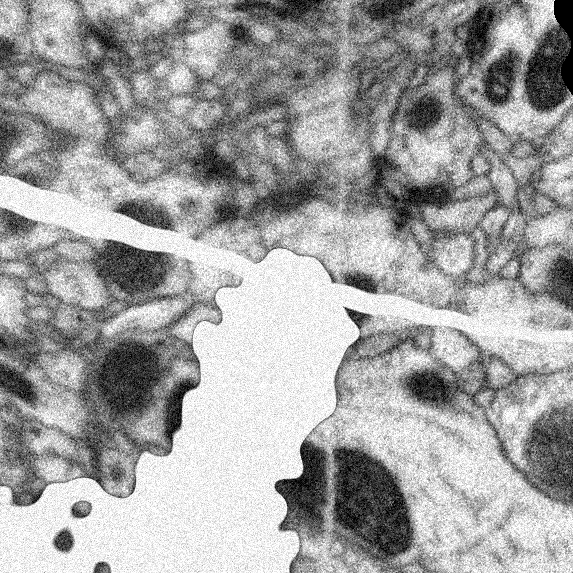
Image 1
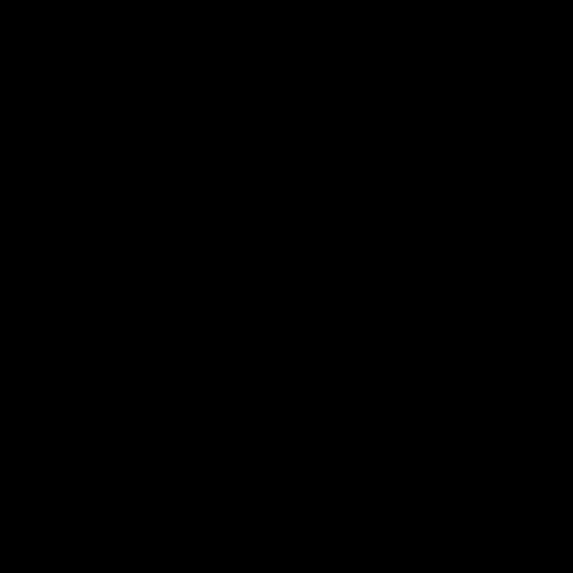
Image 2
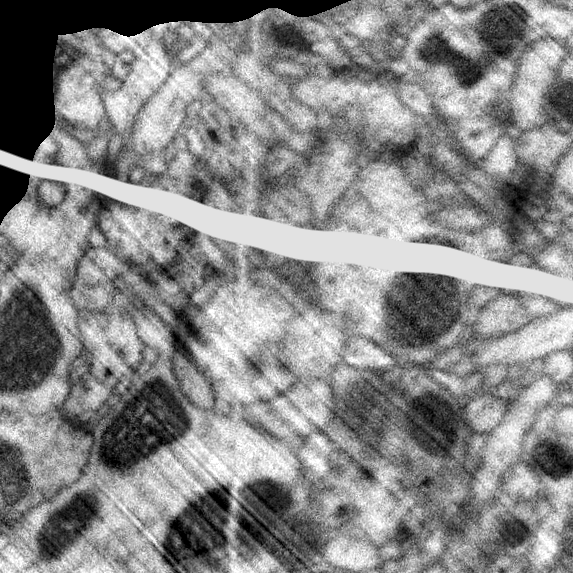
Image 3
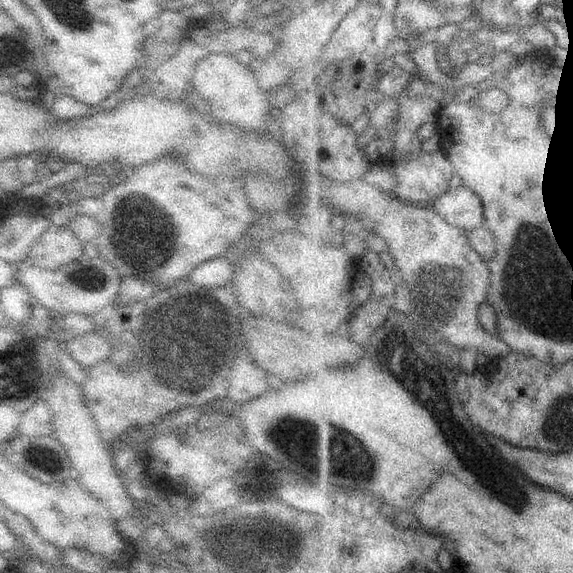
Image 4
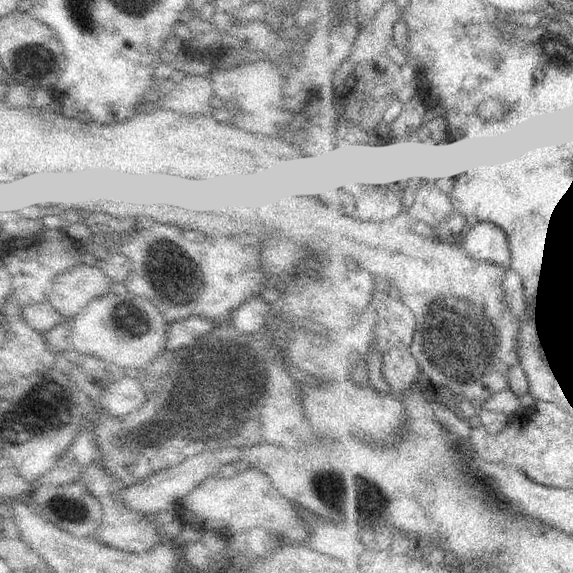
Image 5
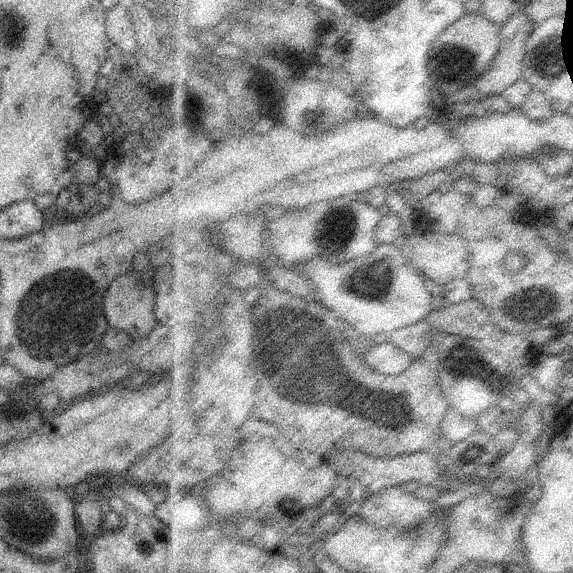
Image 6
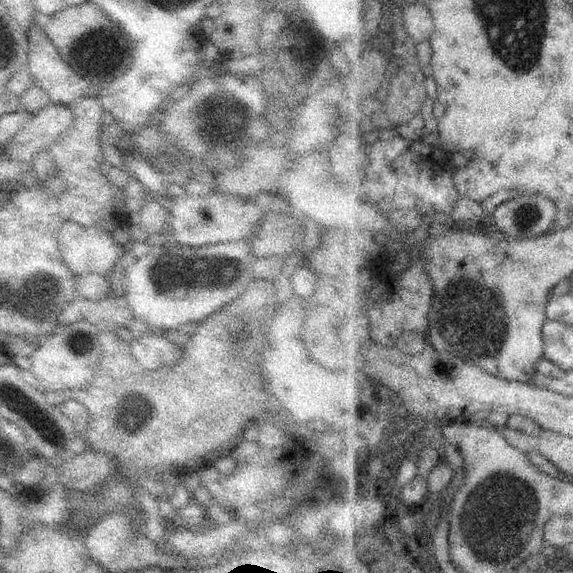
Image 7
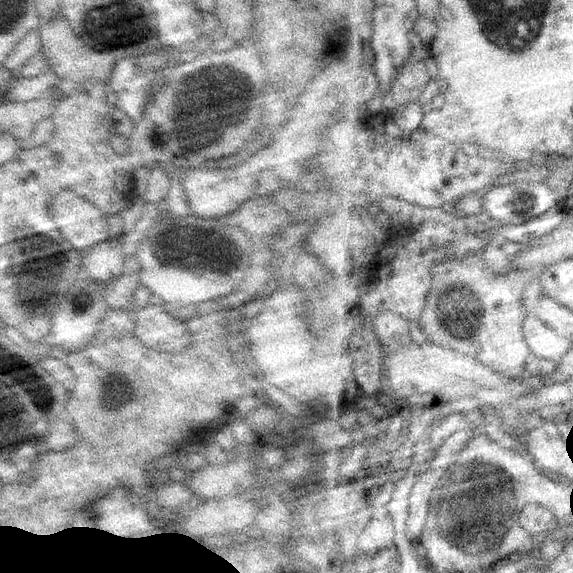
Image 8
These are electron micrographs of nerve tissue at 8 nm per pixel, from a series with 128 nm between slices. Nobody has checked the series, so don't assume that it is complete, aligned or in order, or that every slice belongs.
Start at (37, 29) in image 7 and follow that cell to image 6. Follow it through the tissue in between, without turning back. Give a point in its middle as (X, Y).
(505, 69)

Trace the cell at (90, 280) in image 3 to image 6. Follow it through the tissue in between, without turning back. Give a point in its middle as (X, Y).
(20, 219)

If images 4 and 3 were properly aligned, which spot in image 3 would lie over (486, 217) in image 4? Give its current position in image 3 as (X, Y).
(71, 279)

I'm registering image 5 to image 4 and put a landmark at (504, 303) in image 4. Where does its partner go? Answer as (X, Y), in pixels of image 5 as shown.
(528, 352)

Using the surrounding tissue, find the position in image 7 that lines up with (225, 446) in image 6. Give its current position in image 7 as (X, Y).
(301, 443)

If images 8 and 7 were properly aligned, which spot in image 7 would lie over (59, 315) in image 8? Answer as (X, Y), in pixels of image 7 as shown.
(73, 347)

